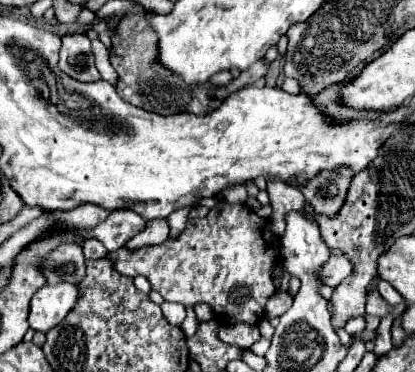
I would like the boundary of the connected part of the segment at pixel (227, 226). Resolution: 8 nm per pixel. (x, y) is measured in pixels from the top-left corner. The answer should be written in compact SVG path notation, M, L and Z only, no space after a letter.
M217 203L207 217L189 219L187 229L181 233L179 239L167 239L163 245L141 247L135 251L121 247L115 253L109 253L109 259L115 263L115 269L121 275L147 277L151 287L159 291L165 301L175 301L185 307L207 303L219 317L221 325L235 325L235 323L253 325L255 319L263 317L265 303L275 293L271 273L279 261L279 239L271 233L269 221L255 215L247 205Z

